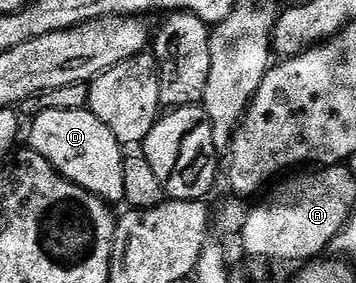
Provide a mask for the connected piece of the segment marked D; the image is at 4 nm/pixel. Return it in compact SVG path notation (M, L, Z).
M89 108L72 109L71 111L43 111L38 117L32 118L28 122L27 133L28 129L28 148L43 155L43 159L47 159L47 163L51 163L51 167L55 167L55 171L59 171L59 175L63 175L71 183L83 187L91 195L98 197L100 201L106 203L125 201L126 150L121 141L115 139L115 135L111 135L111 127L107 127L107 123L103 123L103 119L96 117Z

